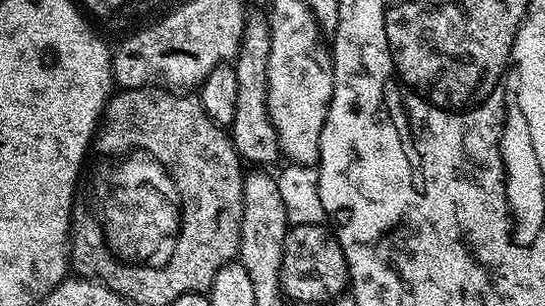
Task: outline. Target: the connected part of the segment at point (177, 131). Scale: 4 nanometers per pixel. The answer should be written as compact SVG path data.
M157 86L128 88L111 95L100 128L100 143L104 146L126 140L146 144L158 160L166 160L166 164L170 164L174 180L178 176L182 178L178 184L182 188L179 196L185 197L188 216L192 214L190 218L206 218L206 242L212 246L218 260L226 264L235 263L238 260L240 226L244 214L244 161L234 149L227 129L207 118L193 95L179 94Z

